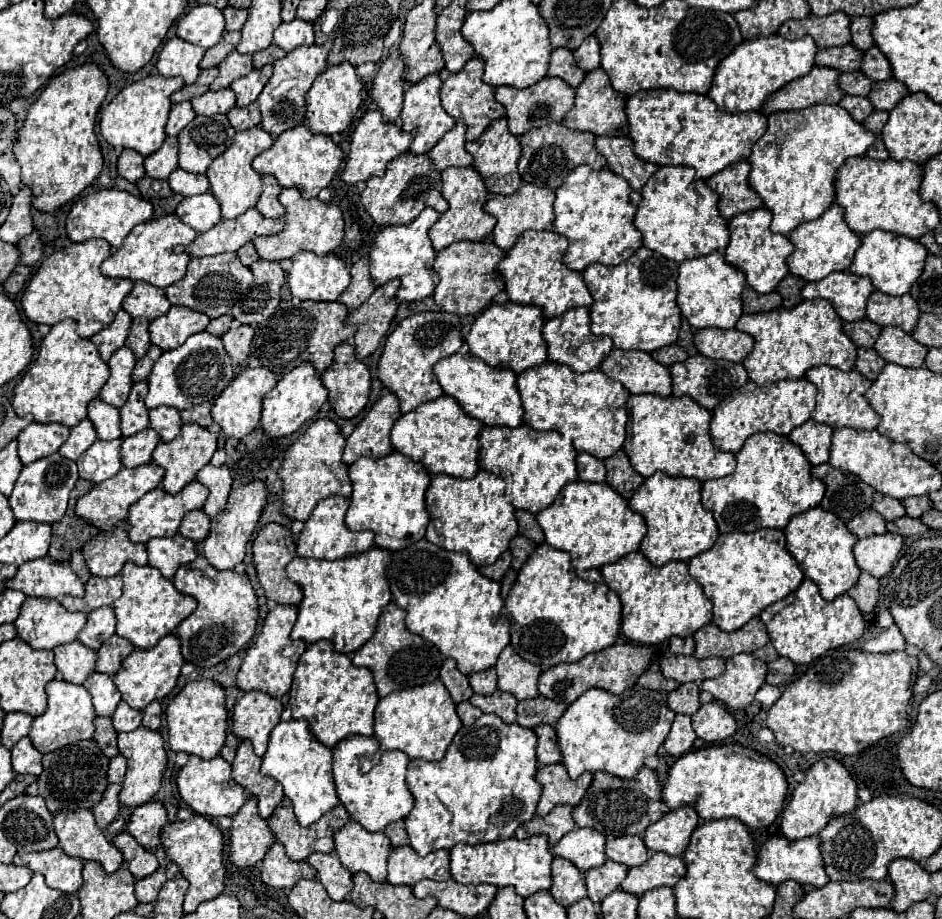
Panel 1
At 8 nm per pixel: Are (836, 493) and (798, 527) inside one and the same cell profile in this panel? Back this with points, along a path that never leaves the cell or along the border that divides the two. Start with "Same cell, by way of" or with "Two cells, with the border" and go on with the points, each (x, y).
Two cells, with the border (820, 505), (821, 508), (824, 508), (826, 511), (833, 512), (834, 515), (839, 516), (839, 518), (842, 518), (847, 523)

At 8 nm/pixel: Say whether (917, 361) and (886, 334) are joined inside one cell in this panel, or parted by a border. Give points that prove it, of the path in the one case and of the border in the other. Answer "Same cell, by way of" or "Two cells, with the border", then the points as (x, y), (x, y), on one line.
Same cell, by way of (908, 354)

